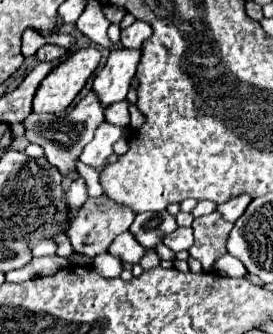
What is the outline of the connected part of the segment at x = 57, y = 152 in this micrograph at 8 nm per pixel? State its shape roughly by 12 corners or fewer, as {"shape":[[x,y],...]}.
{"shape":[[90,90],[64,120],[32,112],[26,140],[66,178],[104,122]]}

